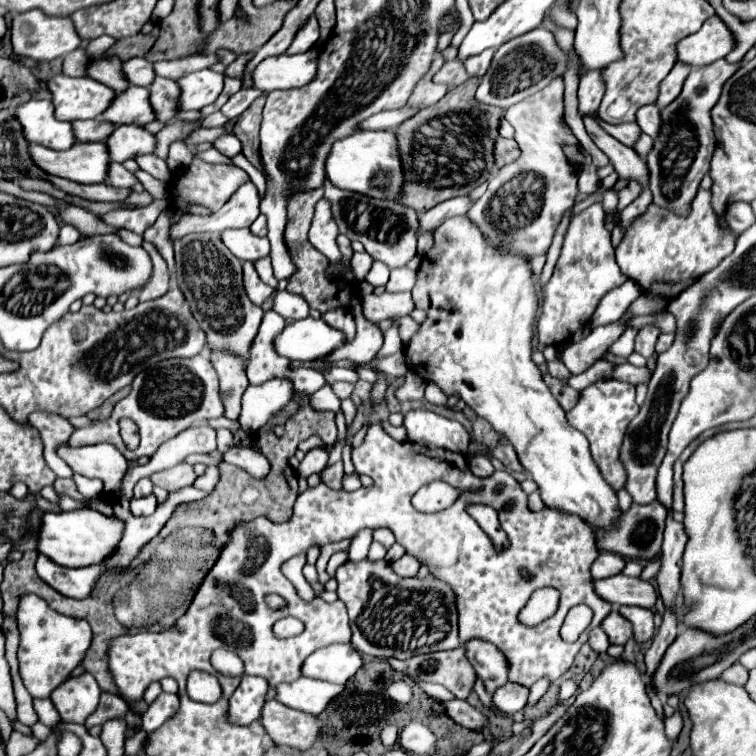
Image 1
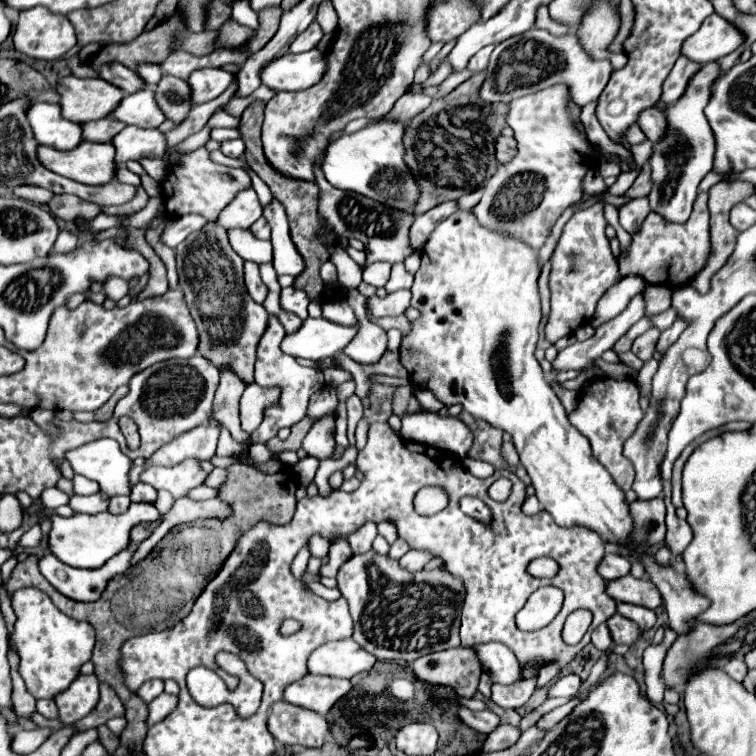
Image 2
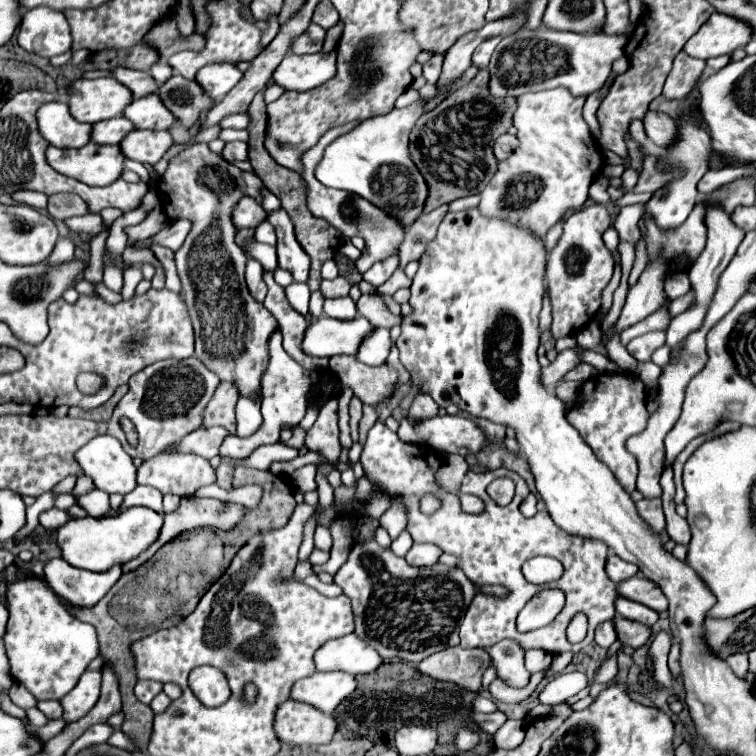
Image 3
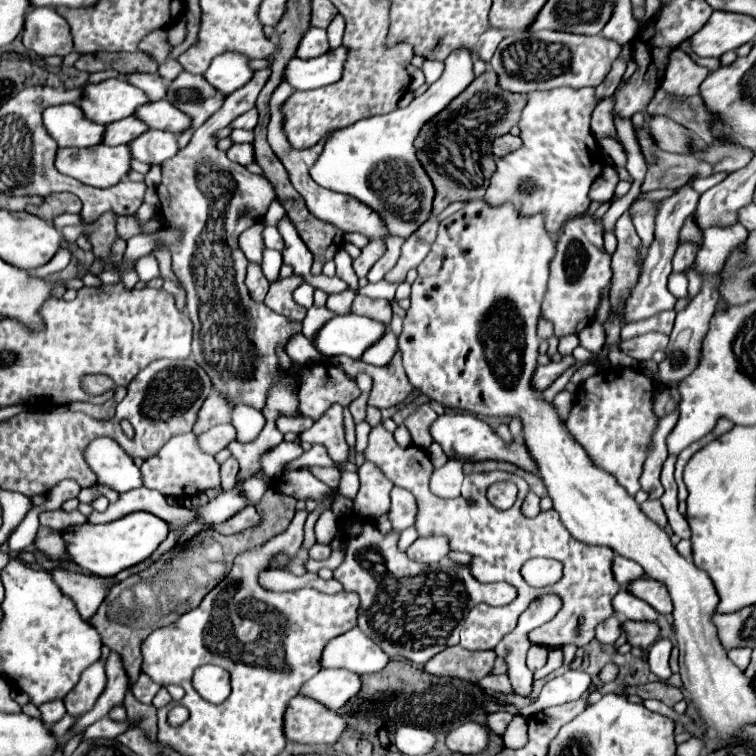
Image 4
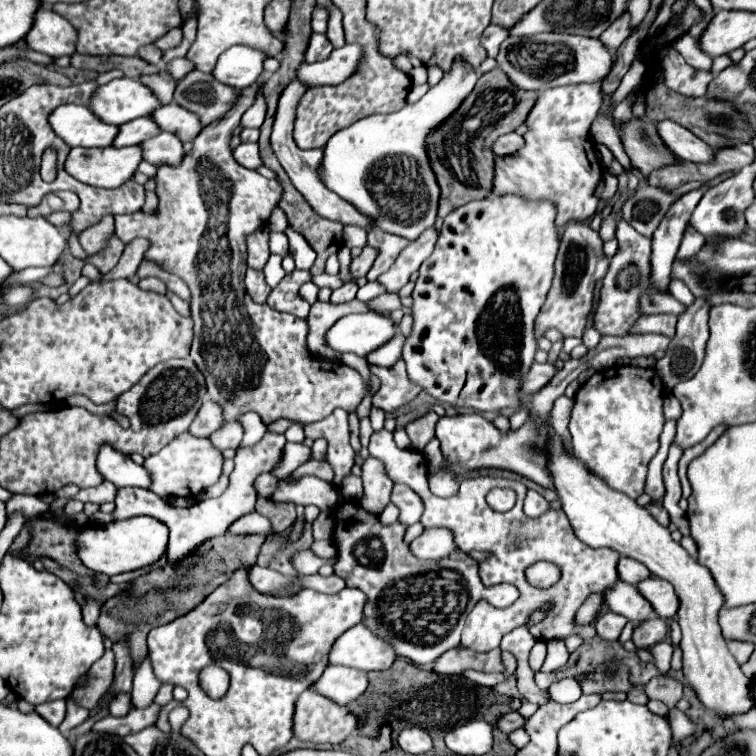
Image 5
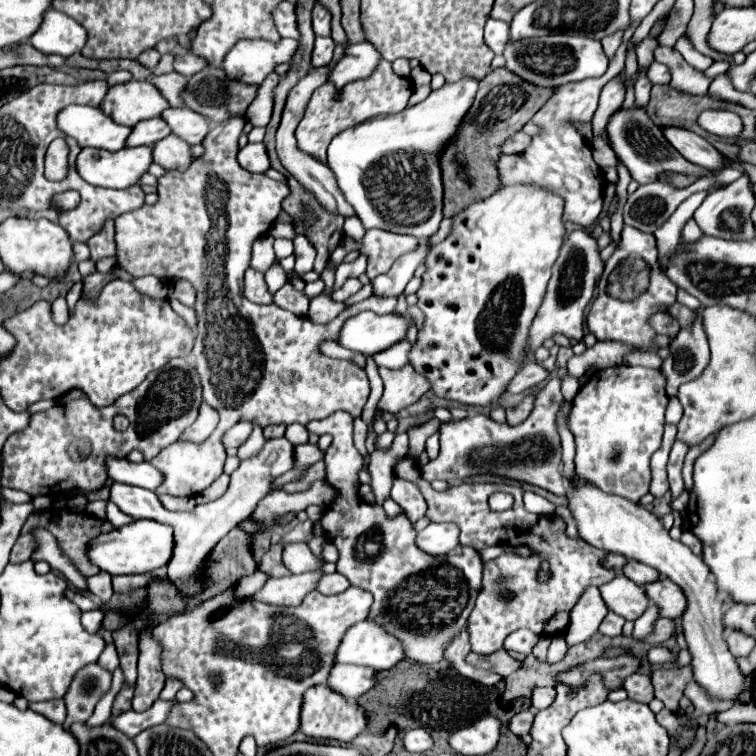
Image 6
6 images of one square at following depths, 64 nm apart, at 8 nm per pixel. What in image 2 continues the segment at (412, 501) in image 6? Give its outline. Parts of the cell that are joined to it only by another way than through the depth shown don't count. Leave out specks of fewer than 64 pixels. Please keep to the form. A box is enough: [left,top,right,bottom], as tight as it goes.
[378,522,398,544]

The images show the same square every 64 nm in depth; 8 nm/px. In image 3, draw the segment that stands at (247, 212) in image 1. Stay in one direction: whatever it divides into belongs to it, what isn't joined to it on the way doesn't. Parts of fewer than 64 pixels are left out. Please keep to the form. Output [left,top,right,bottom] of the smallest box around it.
[138,196,266,250]

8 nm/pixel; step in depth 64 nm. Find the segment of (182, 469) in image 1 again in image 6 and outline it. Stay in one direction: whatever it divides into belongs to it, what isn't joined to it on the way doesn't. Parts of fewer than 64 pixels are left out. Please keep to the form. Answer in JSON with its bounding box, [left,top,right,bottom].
[116,116,398,496]

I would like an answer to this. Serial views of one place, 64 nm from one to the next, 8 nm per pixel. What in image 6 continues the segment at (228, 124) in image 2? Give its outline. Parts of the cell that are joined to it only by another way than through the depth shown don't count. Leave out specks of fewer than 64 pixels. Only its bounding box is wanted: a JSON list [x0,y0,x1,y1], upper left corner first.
[246,74,280,126]

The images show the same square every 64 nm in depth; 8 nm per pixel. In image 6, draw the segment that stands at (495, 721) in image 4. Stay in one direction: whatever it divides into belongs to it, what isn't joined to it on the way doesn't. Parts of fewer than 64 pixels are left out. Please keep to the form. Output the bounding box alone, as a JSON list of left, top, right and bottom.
[508,710,536,736]

